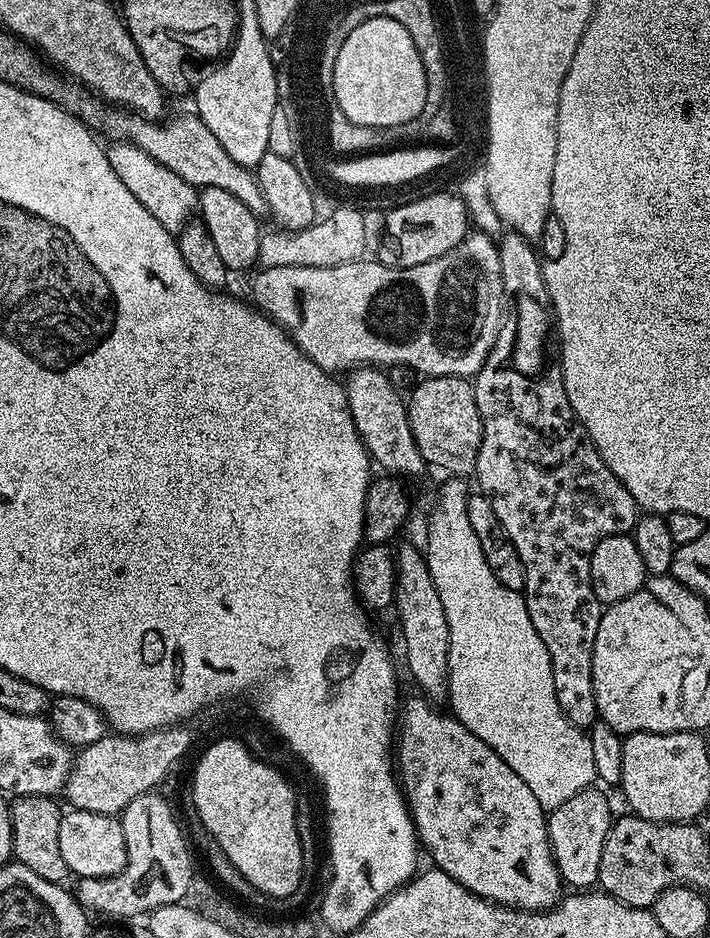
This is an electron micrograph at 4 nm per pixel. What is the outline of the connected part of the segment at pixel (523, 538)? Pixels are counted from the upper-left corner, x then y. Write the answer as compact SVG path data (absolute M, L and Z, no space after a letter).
M508 230L500 236L498 247L502 262L502 290L506 307L502 313L500 329L496 335L494 346L486 358L482 370L474 377L472 386L474 398L478 402L478 414L482 418L482 446L478 450L474 480L480 483L479 491L488 499L490 506L494 506L494 514L498 514L498 522L502 522L510 542L514 542L514 546L518 550L518 558L522 558L522 566L526 566L526 582L522 595L526 602L526 610L530 614L530 622L534 622L534 630L538 630L538 638L542 638L542 642L546 642L546 650L550 654L550 666L554 670L554 694L558 698L558 706L575 728L588 730L598 719L596 699L594 698L594 638L598 638L598 622L602 611L600 599L594 594L594 586L590 578L590 562L594 550L598 546L598 542L602 542L602 538L622 536L633 531L638 519L638 509L630 490L626 490L626 486L622 486L622 482L618 482L618 478L612 473L610 466L606 466L606 462L592 445L592 439L588 437L586 430L576 419L574 410L570 406L570 398L566 398L564 375L560 365L560 346L557 333L554 331L554 317L544 281L544 269L533 241L526 239L522 234Z

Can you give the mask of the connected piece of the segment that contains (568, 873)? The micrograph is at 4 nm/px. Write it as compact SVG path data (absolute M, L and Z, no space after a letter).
M593 786L574 794L562 806L551 809L548 817L548 841L552 847L552 857L560 871L561 881L572 890L588 890L600 879L600 863L602 862L602 846L606 846L606 838L612 829L614 813L608 800Z

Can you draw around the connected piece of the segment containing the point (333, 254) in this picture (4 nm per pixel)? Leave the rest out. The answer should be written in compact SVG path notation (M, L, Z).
M342 206L328 218L315 221L310 227L300 232L290 233L275 230L261 235L260 259L261 269L274 266L314 266L315 268L334 268L359 260L367 251L364 236L363 211L358 208Z

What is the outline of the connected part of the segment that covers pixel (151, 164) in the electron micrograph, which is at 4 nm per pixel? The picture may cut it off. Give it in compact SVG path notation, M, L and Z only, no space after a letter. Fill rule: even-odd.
M127 142L117 143L115 148L116 173L118 178L122 178L126 190L130 190L130 194L134 194L134 198L138 198L138 202L142 202L142 206L146 206L146 210L150 210L150 214L154 214L154 218L158 218L158 222L162 222L162 226L166 226L168 232L180 233L197 211L197 189L193 188L190 182L178 178L174 170L166 170L162 162L154 162L154 158L146 154L146 150L138 150L138 146Z

